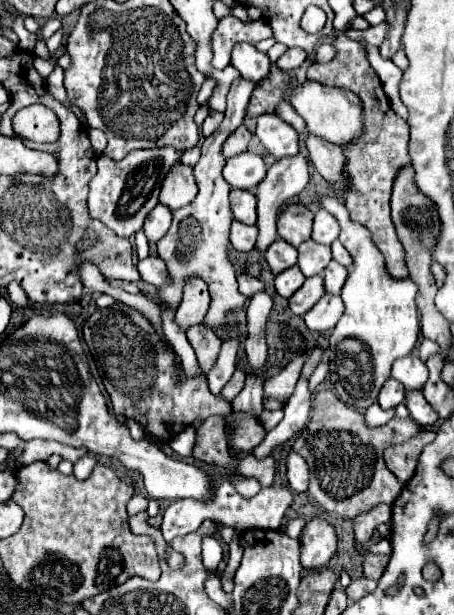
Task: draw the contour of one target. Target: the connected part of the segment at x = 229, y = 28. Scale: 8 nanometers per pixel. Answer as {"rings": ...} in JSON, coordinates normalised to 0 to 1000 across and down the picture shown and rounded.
{"rings":[[[500,26],[482,33],[482,42],[469,55],[469,107],[474,111],[500,111],[509,104],[509,78],[526,68],[566,72],[570,65],[597,62],[601,52],[593,39],[579,33],[535,39],[518,26]]]}

